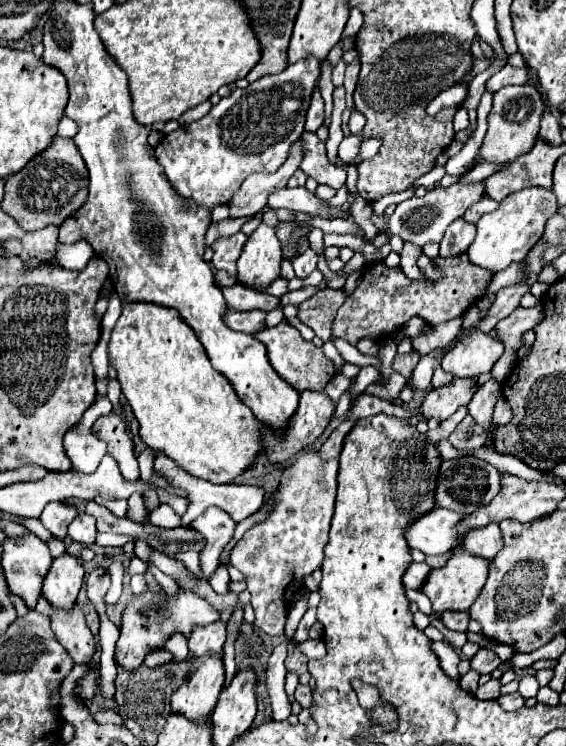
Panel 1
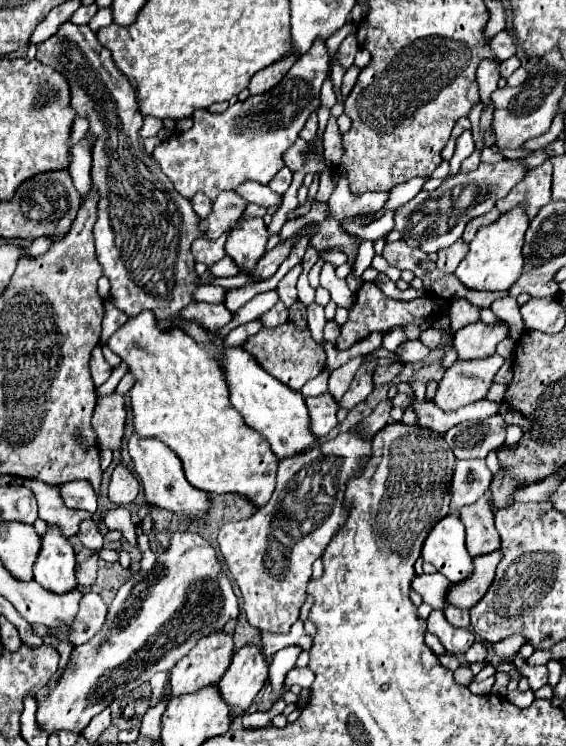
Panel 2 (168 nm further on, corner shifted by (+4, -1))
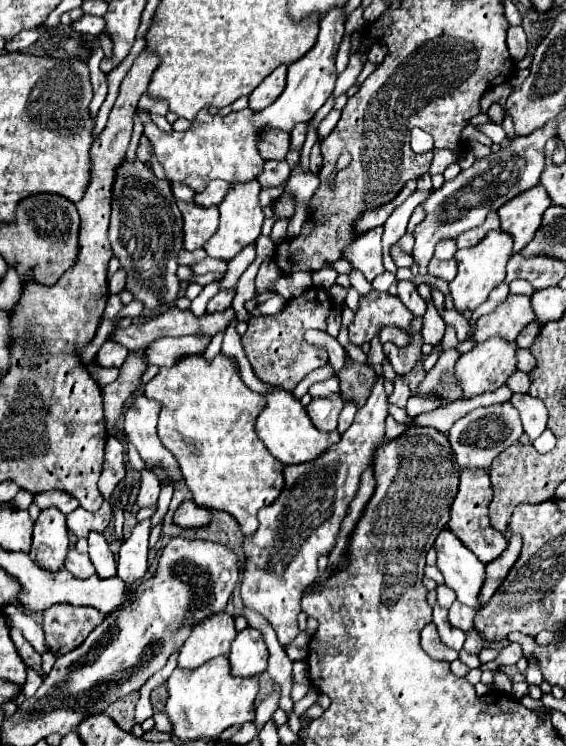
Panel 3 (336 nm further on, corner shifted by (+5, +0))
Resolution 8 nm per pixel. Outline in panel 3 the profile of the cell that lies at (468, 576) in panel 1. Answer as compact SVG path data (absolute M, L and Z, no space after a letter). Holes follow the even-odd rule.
M513 536L513 538L509 538L507 550L505 550L499 558L491 560L491 562L485 566L487 576L485 576L485 582L483 582L483 586L481 586L479 598L477 598L479 604L487 604L487 602L489 602L491 594L499 588L499 584L501 584L503 578L507 576L507 570L515 564L515 558L519 556L519 550L521 550L519 536Z

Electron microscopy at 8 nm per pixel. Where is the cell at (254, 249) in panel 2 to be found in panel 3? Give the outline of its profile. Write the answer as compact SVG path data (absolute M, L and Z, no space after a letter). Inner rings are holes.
M247 182L247 184L235 184L235 190L231 190L231 194L227 194L227 198L223 200L223 204L219 204L221 210L221 226L217 230L215 236L211 236L211 240L207 240L207 246L203 246L207 250L207 254L211 258L219 258L219 260L233 260L247 244L253 244L259 234L261 234L261 226L263 226L263 210L259 206L259 182Z

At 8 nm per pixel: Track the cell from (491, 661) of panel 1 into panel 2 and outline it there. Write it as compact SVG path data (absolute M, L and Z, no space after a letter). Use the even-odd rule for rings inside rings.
M474 641L472 647L464 653L466 663L476 663L476 661L484 661L486 659L486 645L482 641Z

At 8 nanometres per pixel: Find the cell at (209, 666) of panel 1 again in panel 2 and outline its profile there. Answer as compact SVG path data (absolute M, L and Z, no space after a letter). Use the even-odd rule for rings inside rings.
M218 631L196 643L180 663L170 671L172 697L198 691L200 687L222 679L230 667L234 653L234 641L230 633Z

